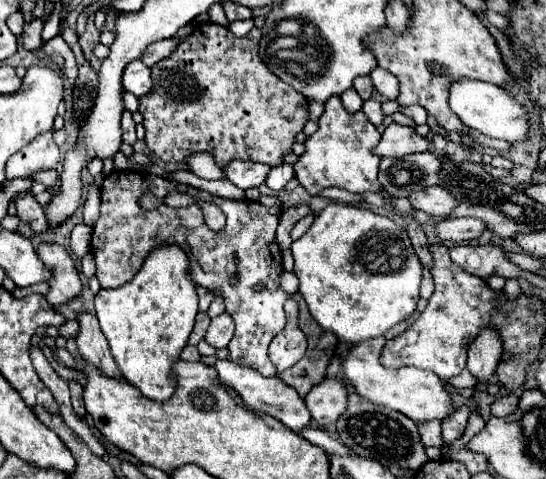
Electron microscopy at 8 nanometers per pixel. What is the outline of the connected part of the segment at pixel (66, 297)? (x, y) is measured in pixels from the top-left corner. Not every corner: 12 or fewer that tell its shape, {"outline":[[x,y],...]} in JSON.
{"outline":[[43,242],[37,256],[53,274],[51,306],[81,292],[79,272],[63,246]]}

